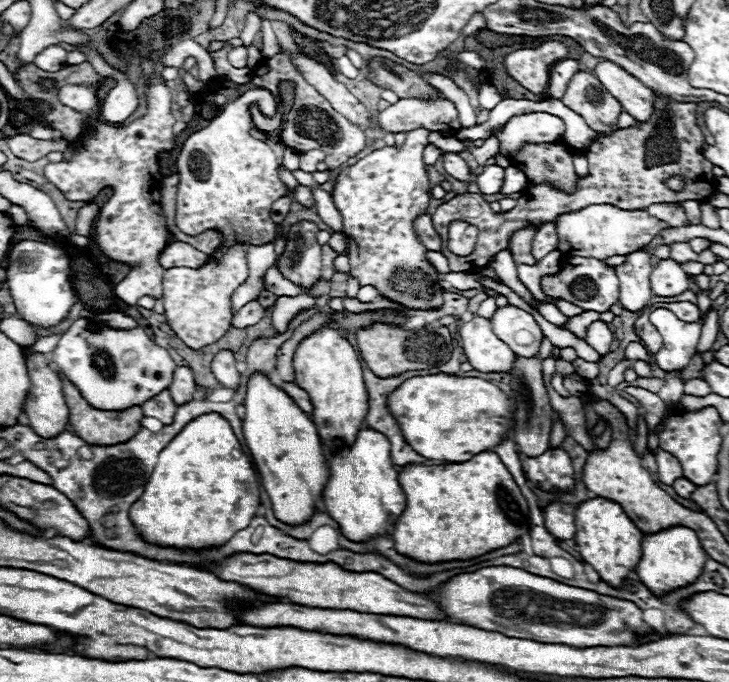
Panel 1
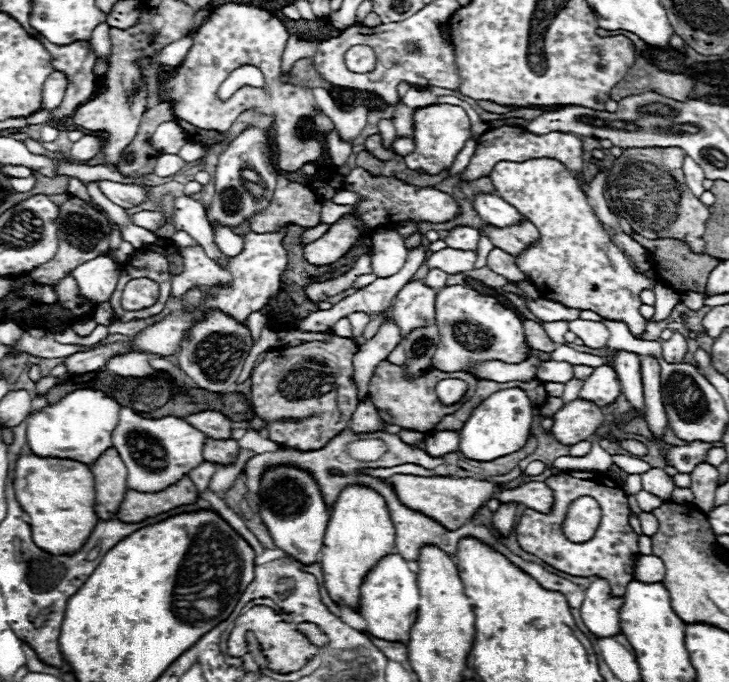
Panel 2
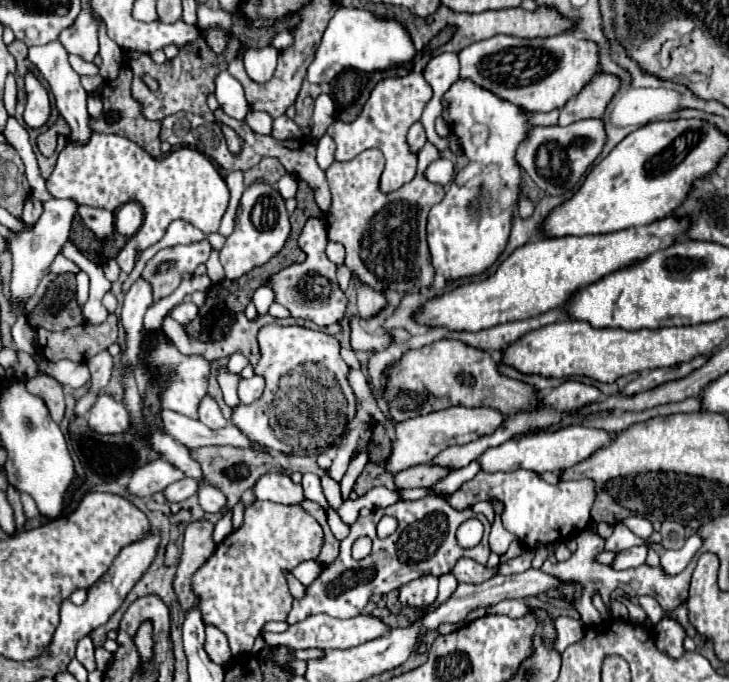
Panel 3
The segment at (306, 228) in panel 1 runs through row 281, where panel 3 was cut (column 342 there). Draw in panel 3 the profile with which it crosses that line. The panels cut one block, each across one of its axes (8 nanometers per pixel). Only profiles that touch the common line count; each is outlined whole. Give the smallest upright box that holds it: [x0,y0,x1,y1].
[266,218,348,326]

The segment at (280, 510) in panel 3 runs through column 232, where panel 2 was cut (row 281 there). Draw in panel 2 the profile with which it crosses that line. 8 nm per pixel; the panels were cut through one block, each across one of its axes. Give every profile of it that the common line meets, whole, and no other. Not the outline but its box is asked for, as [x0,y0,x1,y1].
[490,158,656,336]

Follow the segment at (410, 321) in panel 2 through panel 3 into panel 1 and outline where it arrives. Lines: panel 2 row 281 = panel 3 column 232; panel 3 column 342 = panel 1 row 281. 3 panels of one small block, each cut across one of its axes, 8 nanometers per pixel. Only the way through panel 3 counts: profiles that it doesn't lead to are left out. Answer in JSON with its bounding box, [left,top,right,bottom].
[334,128,442,310]

